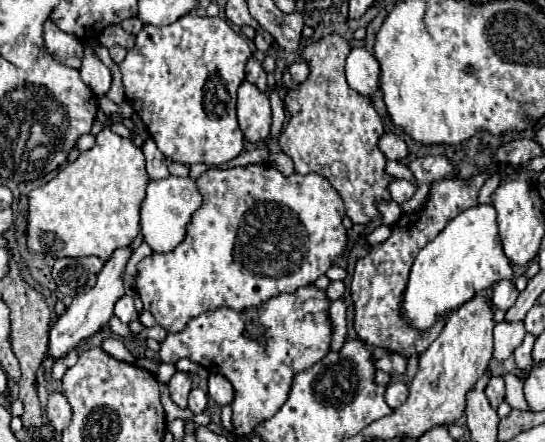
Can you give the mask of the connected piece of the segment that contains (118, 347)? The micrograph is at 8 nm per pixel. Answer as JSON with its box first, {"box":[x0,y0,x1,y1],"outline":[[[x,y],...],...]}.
{"box":[102,337,136,363],"outline":[[[114,337],[105,339],[102,343],[102,348],[109,355],[120,361],[134,363],[136,360],[136,357],[130,353],[125,344],[119,339],[114,339]]]}

